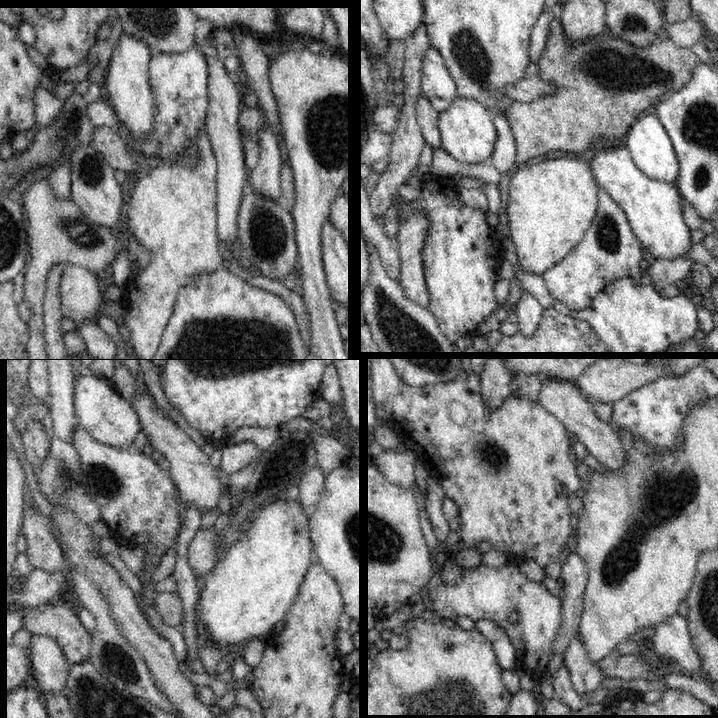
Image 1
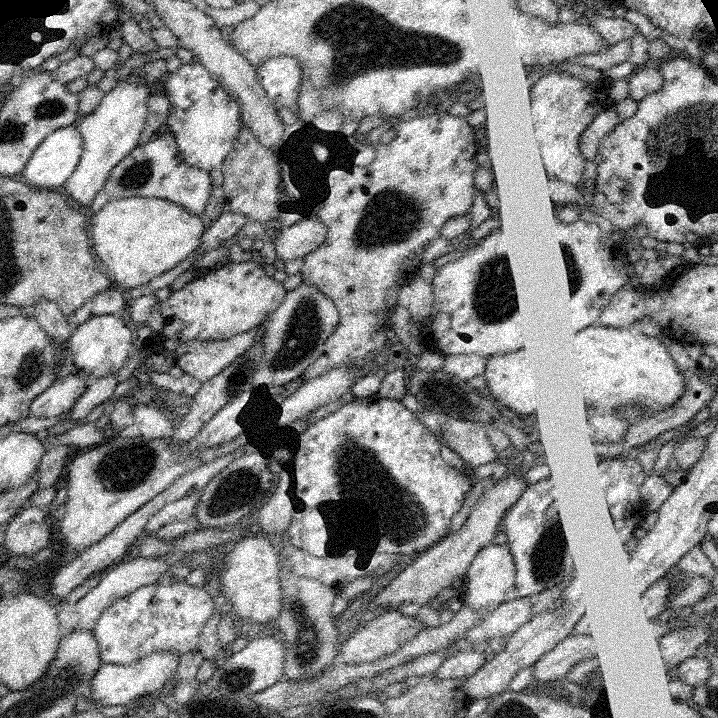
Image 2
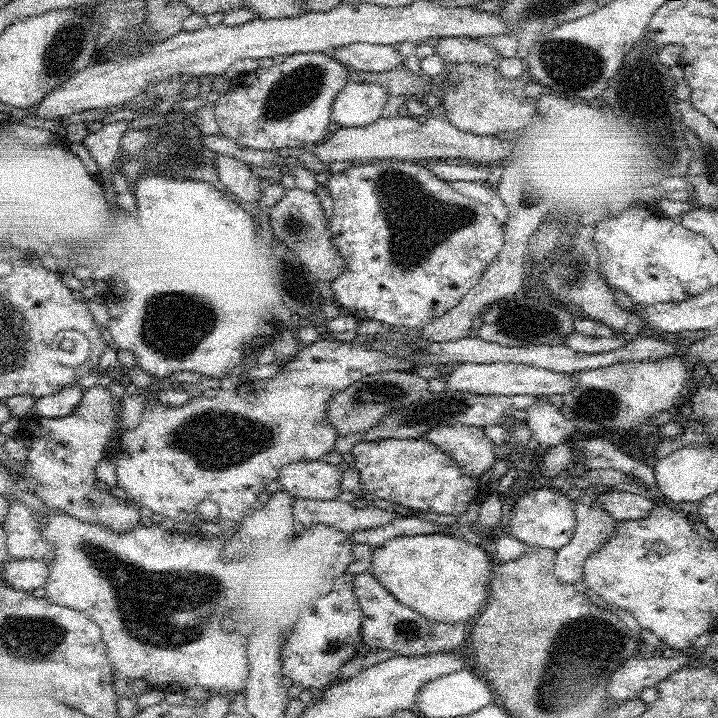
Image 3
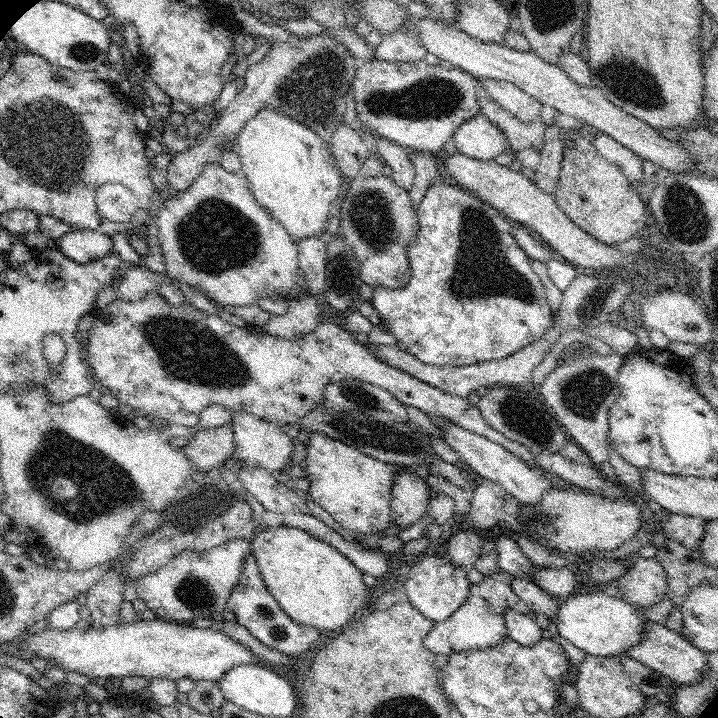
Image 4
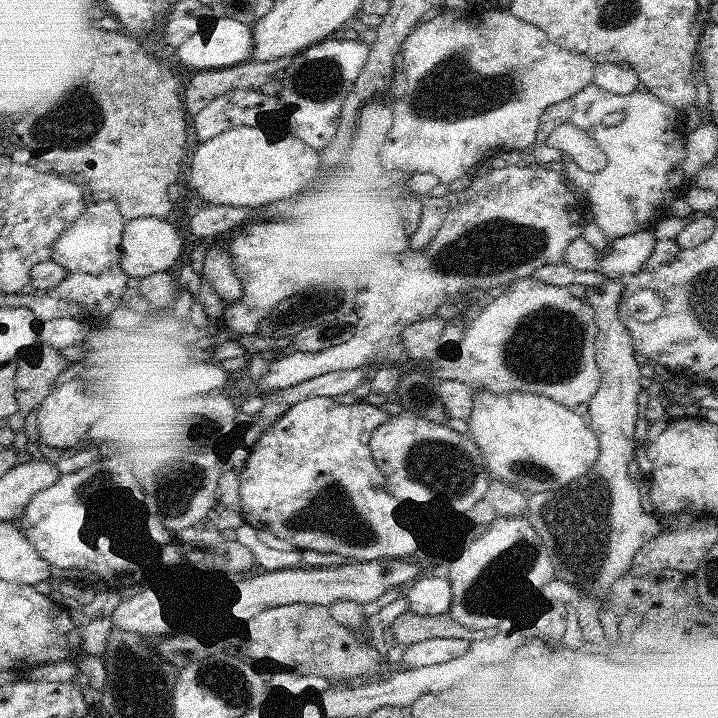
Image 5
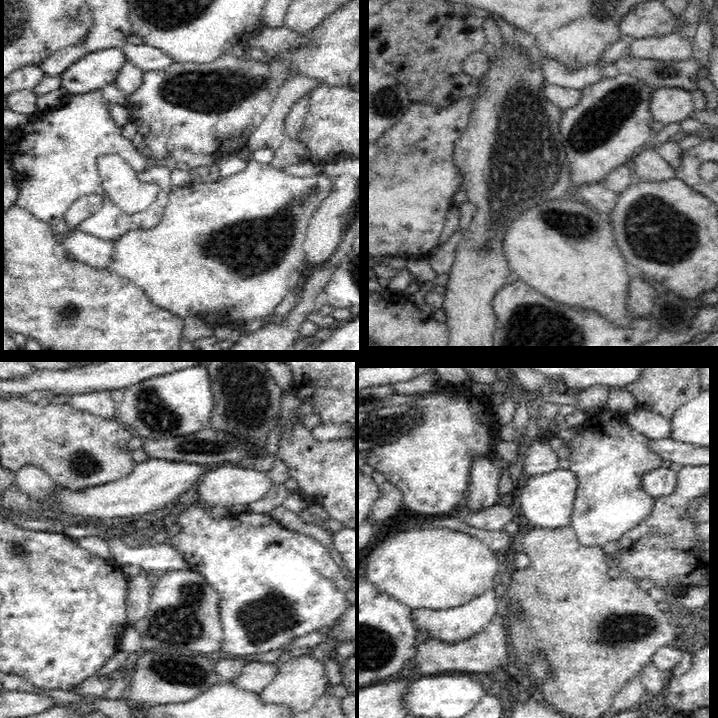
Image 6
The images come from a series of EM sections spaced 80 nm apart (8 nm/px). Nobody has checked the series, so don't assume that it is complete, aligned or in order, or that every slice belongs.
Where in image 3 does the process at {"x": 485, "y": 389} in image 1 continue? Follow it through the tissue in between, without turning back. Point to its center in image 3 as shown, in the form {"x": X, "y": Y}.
{"x": 314, "y": 480}

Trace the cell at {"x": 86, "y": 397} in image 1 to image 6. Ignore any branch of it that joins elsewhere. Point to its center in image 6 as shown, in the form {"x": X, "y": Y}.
{"x": 668, "y": 106}

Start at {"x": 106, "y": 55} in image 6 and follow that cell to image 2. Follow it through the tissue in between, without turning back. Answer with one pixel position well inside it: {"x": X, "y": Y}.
{"x": 605, "y": 120}

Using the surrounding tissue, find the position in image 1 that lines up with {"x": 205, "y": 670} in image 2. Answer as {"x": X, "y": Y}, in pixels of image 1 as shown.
{"x": 109, "y": 140}

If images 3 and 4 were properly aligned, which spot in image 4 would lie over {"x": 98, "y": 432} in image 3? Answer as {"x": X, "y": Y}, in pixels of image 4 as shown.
{"x": 98, "y": 288}

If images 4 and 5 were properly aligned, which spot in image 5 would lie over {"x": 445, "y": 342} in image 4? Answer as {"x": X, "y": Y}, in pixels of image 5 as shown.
{"x": 308, "y": 430}

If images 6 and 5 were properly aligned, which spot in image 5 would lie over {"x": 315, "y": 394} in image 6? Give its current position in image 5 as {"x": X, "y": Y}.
{"x": 73, "y": 714}

